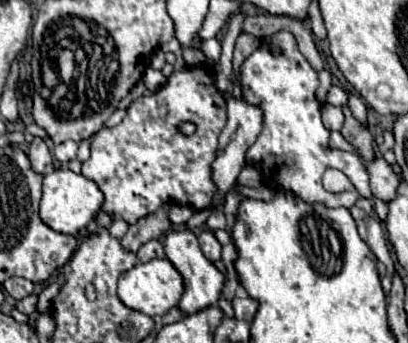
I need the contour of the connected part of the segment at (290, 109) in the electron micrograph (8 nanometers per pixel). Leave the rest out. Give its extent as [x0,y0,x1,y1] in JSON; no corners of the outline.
[241,31,371,207]

